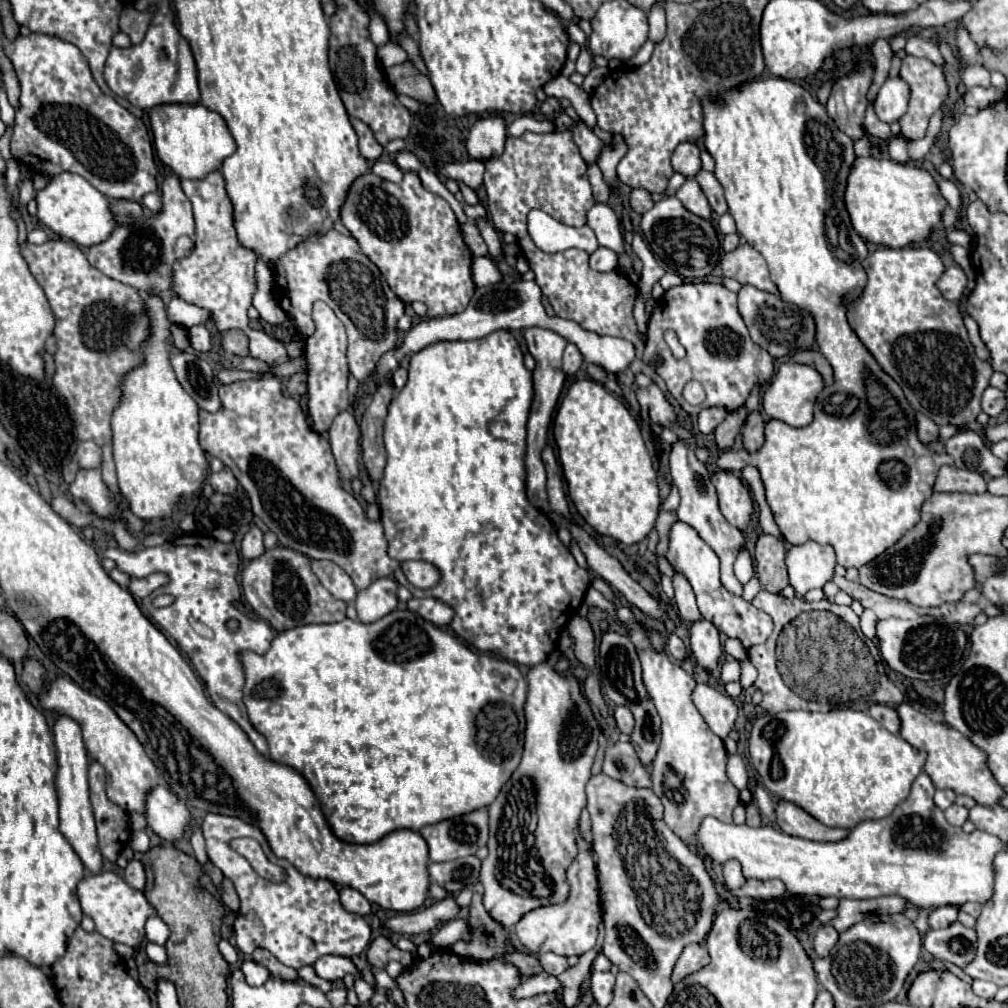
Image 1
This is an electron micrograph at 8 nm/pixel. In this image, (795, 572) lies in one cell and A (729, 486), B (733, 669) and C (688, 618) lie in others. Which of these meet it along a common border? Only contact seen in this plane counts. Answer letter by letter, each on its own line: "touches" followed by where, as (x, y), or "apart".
A: apart
B: apart
C: apart

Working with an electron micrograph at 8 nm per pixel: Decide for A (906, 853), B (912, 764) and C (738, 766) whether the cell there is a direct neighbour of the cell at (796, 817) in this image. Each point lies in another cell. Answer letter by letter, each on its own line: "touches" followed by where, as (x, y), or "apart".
A: touches (809, 839)
B: touches (812, 815)
C: apart

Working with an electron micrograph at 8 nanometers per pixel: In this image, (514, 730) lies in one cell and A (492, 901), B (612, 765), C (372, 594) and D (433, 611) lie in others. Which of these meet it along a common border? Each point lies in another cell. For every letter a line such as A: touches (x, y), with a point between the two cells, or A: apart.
A: touches (524, 739)
B: apart
C: touches (379, 618)
D: touches (423, 618)

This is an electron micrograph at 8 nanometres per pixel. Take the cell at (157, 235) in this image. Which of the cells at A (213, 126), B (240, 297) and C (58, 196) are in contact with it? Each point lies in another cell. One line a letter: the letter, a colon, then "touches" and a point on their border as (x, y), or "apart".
A: touches (175, 173)
B: touches (192, 207)
C: touches (101, 241)

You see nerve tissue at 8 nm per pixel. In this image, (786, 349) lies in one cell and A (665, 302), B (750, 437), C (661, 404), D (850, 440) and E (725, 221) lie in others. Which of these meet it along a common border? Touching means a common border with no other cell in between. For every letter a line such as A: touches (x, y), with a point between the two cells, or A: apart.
A: touches (749, 332)
B: apart
C: apart
D: touches (803, 309)
E: apart

